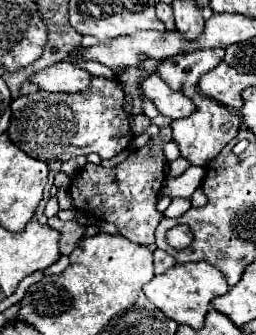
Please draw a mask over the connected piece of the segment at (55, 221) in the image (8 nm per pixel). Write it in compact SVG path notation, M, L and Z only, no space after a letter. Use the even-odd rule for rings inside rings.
M50 217L48 225L54 227L54 229L58 229L62 233L62 239L60 239L60 251L62 251L62 255L70 255L74 251L74 247L78 245L78 241L86 233L84 225L80 225L76 221L60 221L58 217Z

